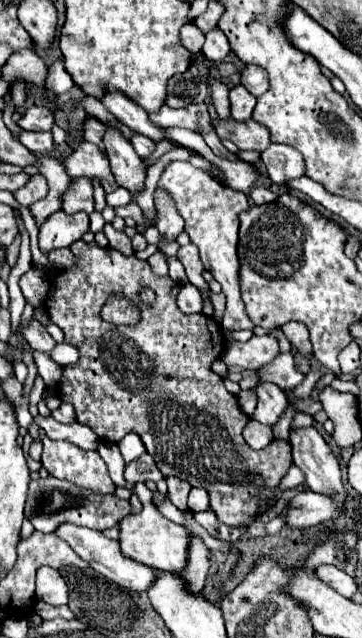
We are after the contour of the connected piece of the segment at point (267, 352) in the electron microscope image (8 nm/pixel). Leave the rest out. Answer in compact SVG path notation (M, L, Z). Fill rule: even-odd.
M253 336L249 342L235 342L229 344L221 356L227 366L239 368L253 368L259 370L279 354L279 340L273 336Z

